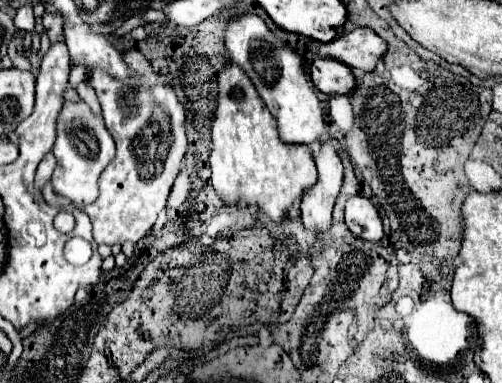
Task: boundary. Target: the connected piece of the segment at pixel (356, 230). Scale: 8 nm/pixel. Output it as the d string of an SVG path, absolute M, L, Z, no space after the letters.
M353 195L345 205L345 225L349 231L365 241L379 241L383 237L383 223L375 205L361 197Z

